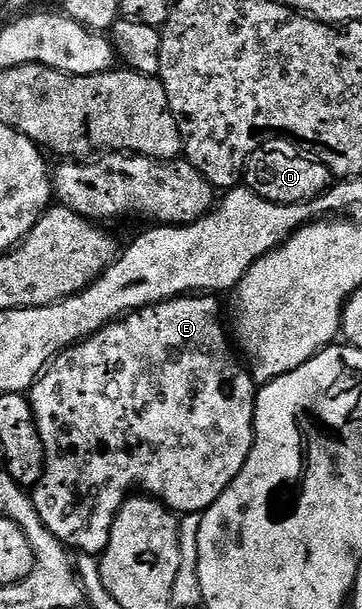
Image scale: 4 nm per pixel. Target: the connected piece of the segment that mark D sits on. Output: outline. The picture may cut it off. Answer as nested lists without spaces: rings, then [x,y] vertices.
[[[270,139],[248,159],[242,176],[243,186],[271,203],[310,203],[333,186],[332,170],[305,153],[291,139]]]

